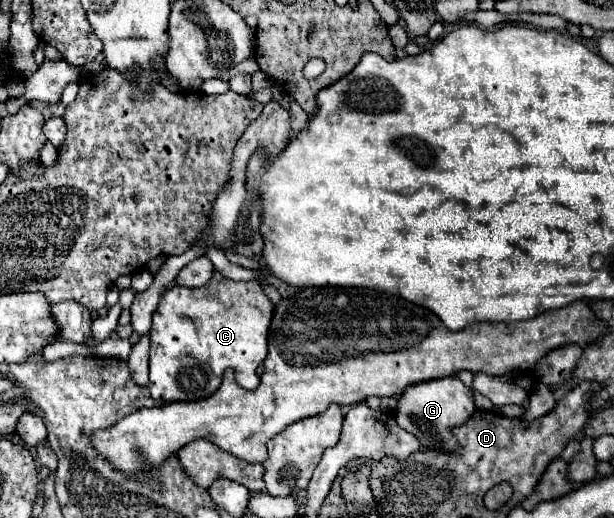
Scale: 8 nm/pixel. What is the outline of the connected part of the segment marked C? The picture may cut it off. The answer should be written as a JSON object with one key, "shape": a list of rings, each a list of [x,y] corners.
{"shape":[[[219,271],[199,289],[171,287],[161,295],[151,327],[149,389],[157,405],[197,401],[213,395],[225,369],[235,371],[235,381],[247,391],[259,385],[257,365],[267,355],[267,331],[273,303],[257,281],[231,281]]]}

